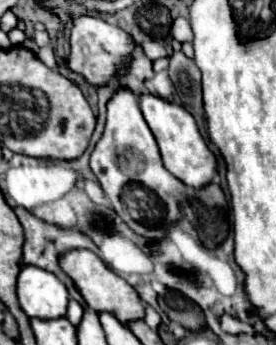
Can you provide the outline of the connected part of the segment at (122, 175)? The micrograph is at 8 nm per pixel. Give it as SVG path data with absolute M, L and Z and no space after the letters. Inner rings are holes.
M119 86L115 90L115 94L111 96L111 100L107 102L107 126L105 126L103 138L97 142L97 146L91 154L91 170L97 176L97 180L101 182L103 190L107 192L113 210L129 224L131 230L135 230L143 238L147 238L151 242L159 242L167 234L167 226L179 218L181 202L187 198L185 186L173 174L169 174L165 170L161 156L159 156L157 142L139 110L137 96L125 86Z

